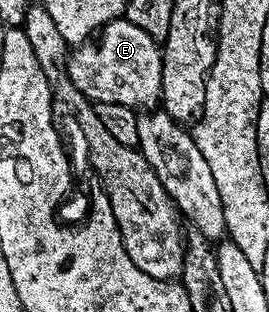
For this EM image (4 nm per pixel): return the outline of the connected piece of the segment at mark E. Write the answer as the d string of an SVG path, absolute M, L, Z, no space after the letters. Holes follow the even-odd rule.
M124 18L109 21L100 29L96 40L97 48L93 42L86 42L76 45L68 53L66 72L75 86L94 105L117 102L119 106L134 110L152 109L161 99L162 45L153 40L147 30L139 30L139 26ZM113 80L121 84L121 96L113 93Z

